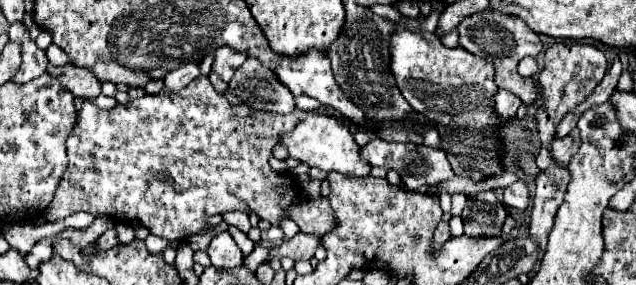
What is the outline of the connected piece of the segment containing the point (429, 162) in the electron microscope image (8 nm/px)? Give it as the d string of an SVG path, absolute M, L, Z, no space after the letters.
M373 139L361 149L361 157L369 161L371 165L395 169L401 175L401 181L405 183L409 191L423 191L425 185L435 185L439 181L447 181L449 177L453 177L449 161L439 147L413 145L413 143L389 143L383 139Z

